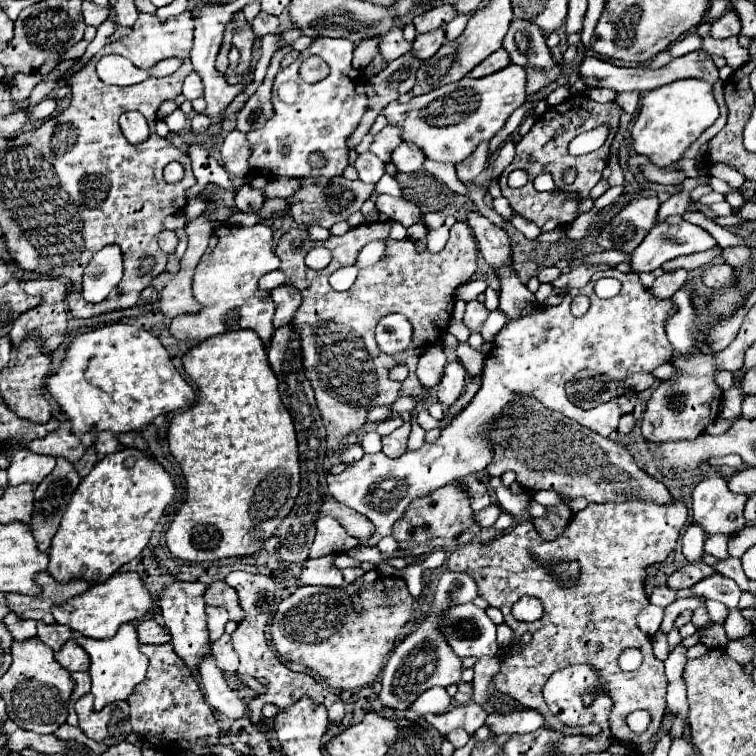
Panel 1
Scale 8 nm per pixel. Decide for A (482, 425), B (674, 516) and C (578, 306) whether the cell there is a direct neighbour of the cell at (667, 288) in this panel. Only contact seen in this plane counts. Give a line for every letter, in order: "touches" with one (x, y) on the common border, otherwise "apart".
A: touches (658, 296)
B: apart
C: apart

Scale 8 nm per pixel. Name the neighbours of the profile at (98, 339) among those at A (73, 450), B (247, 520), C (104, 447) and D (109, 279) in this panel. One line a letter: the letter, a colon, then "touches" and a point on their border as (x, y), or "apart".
A: touches (79, 433)
B: touches (185, 375)
C: touches (107, 431)
D: apart

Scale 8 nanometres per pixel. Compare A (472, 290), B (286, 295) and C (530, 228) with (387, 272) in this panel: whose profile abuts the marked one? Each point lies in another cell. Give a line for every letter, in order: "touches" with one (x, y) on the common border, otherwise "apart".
A: touches (460, 286)
B: touches (301, 298)
C: apart

